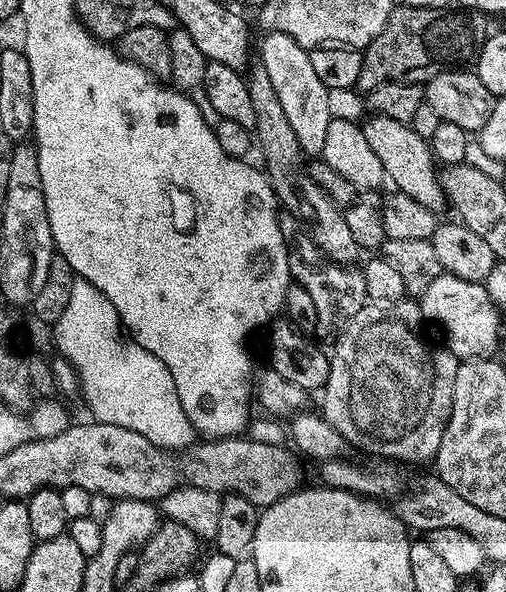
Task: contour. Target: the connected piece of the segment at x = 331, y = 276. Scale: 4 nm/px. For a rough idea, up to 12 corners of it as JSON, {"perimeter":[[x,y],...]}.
{"perimeter":[[279,216],[293,280],[322,313],[359,316],[363,270],[333,263]]}

